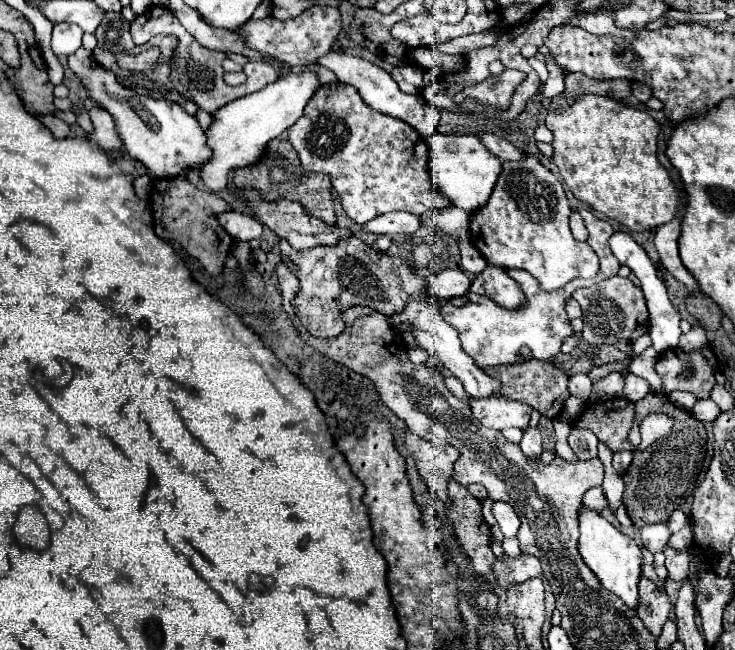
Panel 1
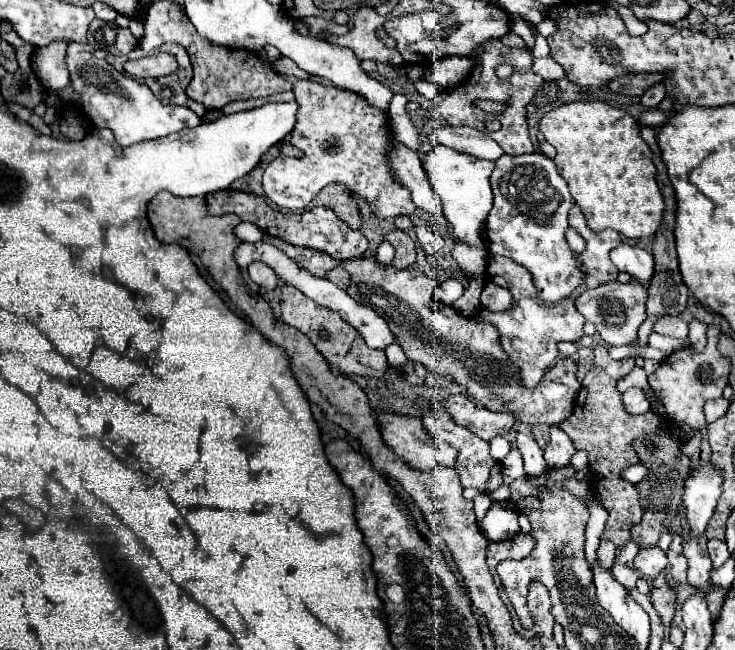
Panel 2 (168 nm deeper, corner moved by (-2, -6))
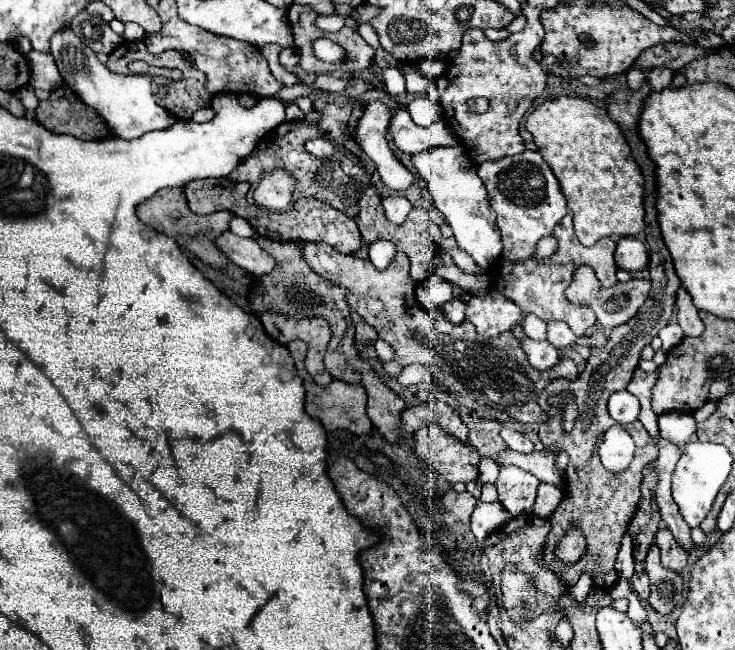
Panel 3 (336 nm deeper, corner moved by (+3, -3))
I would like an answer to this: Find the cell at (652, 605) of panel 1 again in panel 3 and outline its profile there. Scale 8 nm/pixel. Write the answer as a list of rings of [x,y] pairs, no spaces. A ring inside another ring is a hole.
[[[655,545],[647,553],[647,567],[645,567],[645,571],[647,571],[649,579],[651,579],[649,605],[657,613],[669,615],[683,599],[683,579],[681,579],[681,575],[661,567],[659,549]]]

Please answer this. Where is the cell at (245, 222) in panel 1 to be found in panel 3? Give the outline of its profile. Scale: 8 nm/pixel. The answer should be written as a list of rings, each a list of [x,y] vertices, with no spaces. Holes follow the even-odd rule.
[[[233,217],[231,223],[229,223],[229,231],[235,233],[235,235],[241,235],[241,237],[253,237],[255,235],[253,227],[243,217]]]

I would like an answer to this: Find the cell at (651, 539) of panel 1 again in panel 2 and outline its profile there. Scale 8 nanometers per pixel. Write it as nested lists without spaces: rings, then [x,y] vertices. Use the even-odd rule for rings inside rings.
[[[658,546],[642,548],[638,556],[634,558],[634,570],[638,570],[640,576],[650,578],[650,580],[654,580],[666,566],[668,566],[668,560]]]

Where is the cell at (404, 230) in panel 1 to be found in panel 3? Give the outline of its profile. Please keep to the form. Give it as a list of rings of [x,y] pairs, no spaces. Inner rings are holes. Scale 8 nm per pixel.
[[[387,197],[387,199],[383,199],[383,209],[385,209],[385,217],[391,223],[401,225],[413,207],[407,201],[407,197]]]

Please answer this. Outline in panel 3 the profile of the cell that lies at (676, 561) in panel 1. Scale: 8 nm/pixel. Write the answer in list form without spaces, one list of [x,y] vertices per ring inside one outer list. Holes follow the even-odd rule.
[[[667,527],[659,529],[659,533],[655,537],[655,543],[661,549],[663,567],[681,573],[683,567],[687,565],[687,555],[685,555],[685,551],[681,551],[681,545],[673,539],[673,535],[671,535],[671,531]]]

